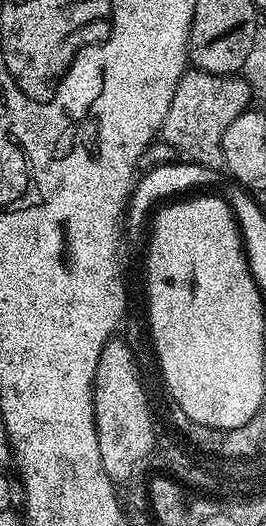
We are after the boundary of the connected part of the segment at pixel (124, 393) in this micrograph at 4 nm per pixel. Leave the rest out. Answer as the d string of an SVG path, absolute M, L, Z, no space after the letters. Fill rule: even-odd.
M122 339L107 341L104 351L100 351L100 363L96 363L94 376L94 422L96 439L100 443L100 463L104 463L104 471L111 481L126 481L147 464L146 452L151 443L150 418Z

